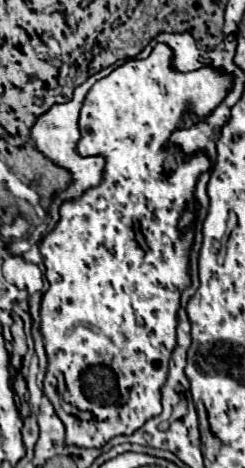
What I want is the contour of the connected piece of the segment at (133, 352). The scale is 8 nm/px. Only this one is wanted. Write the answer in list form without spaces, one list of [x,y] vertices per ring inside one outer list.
[[[157,43],[147,59],[131,59],[123,67],[117,67],[109,77],[97,81],[89,89],[89,93],[83,101],[81,119],[79,119],[81,139],[77,143],[77,151],[81,155],[103,155],[107,159],[105,175],[103,175],[103,181],[99,187],[93,187],[85,195],[81,195],[79,199],[65,201],[61,205],[61,211],[59,211],[61,219],[59,219],[57,227],[43,239],[43,243],[39,247],[41,255],[43,255],[43,263],[47,267],[45,277],[49,281],[49,291],[43,295],[43,301],[41,301],[41,333],[43,333],[45,351],[47,351],[47,359],[49,359],[49,367],[45,373],[45,395],[53,403],[59,419],[63,421],[63,425],[67,429],[67,437],[65,437],[67,445],[101,449],[109,439],[113,439],[117,435],[135,433],[137,429],[141,429],[145,425],[145,421],[149,421],[153,415],[159,413],[159,407],[161,407],[159,389],[167,377],[169,357],[177,345],[175,327],[177,327],[179,297],[191,281],[189,279],[189,247],[191,247],[193,235],[181,237],[177,223],[179,223],[183,209],[195,201],[193,191],[195,191],[197,177],[211,167],[211,163],[207,161],[207,157],[203,157],[203,153],[199,153],[199,157],[187,157],[187,161],[183,161],[183,153],[175,153],[175,149],[165,149],[165,143],[167,143],[167,137],[171,135],[171,131],[179,129],[179,121],[181,121],[185,109],[199,113],[199,117],[207,117],[207,113],[211,113],[211,109],[215,109],[215,105],[219,105],[219,101],[223,101],[223,89],[227,89],[227,83],[215,81],[215,73],[219,73],[219,71],[217,69],[197,69],[191,73],[175,73],[175,69],[171,69],[171,49],[163,43]]]

